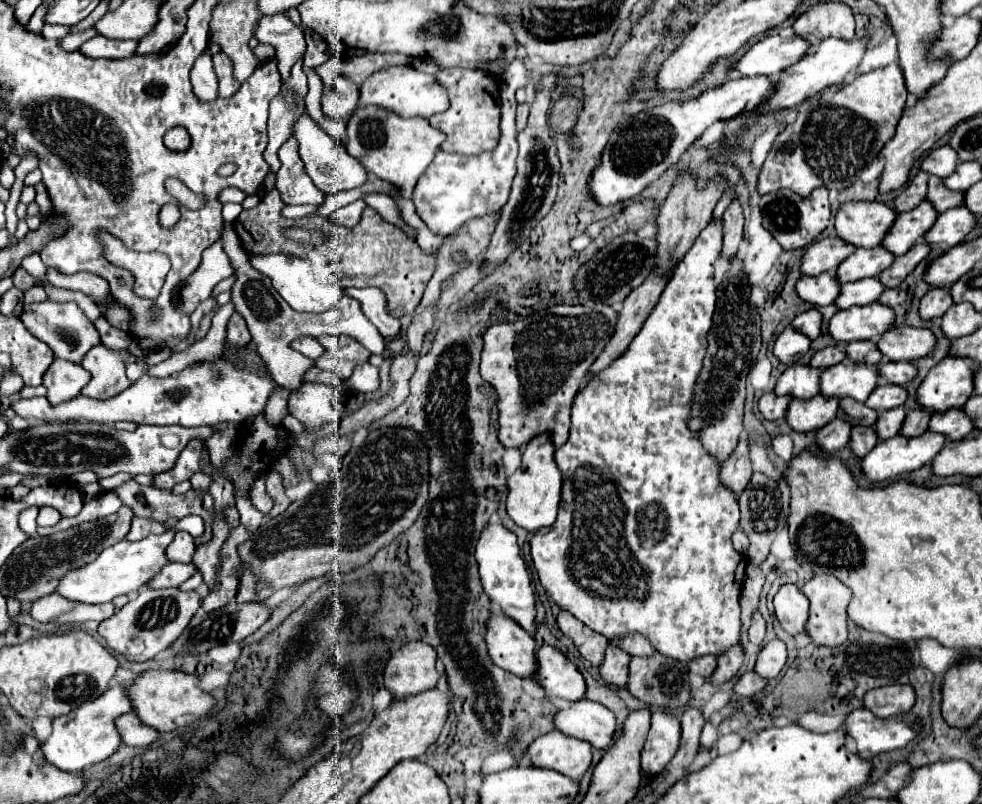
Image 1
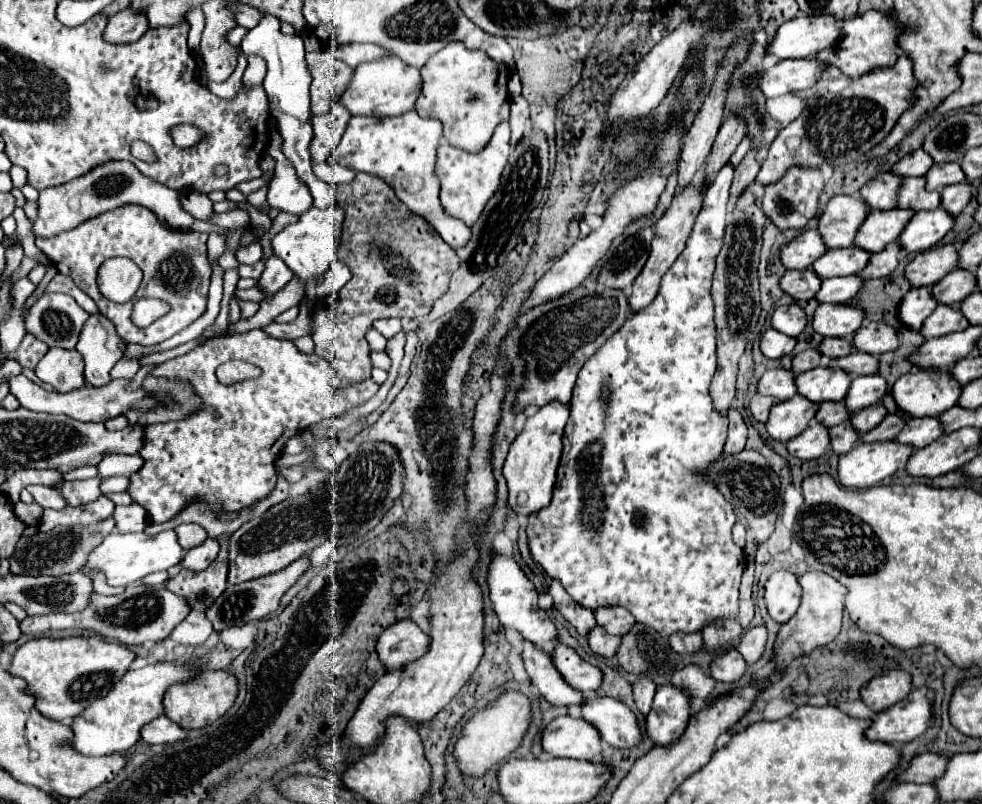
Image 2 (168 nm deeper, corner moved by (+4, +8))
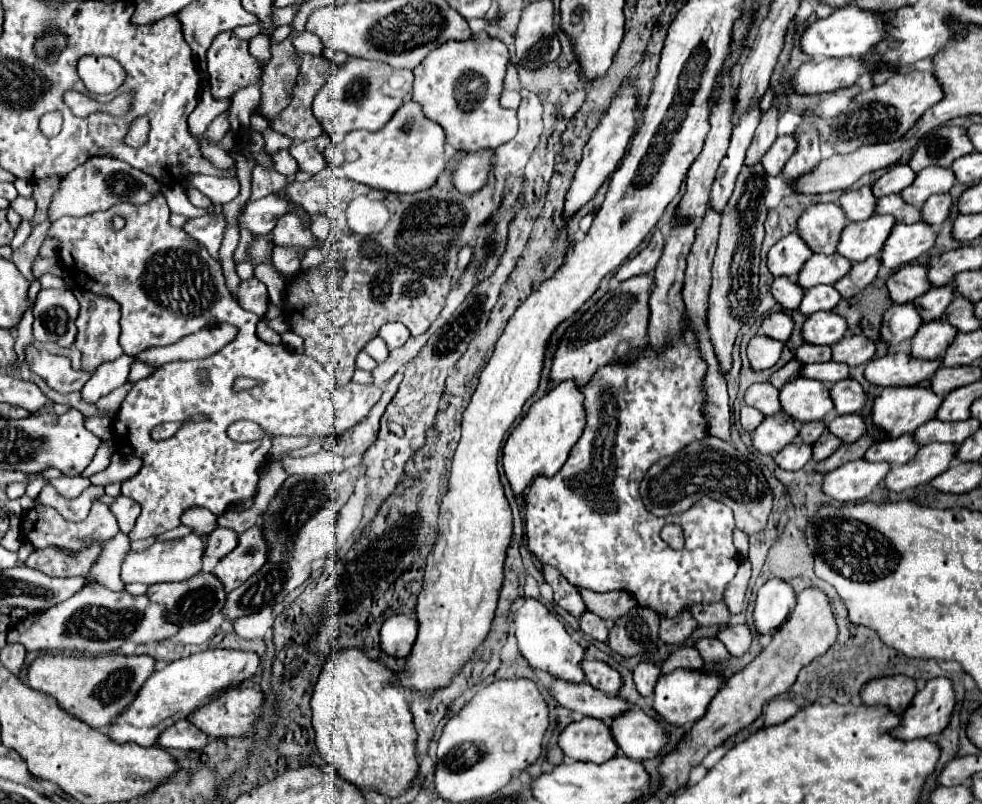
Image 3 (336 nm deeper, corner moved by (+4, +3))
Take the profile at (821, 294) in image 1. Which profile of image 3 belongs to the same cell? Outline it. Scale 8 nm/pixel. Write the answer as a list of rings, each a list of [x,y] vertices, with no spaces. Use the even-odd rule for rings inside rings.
[[[776,277],[772,283],[772,295],[784,309],[798,309],[804,299],[806,289],[788,277]]]

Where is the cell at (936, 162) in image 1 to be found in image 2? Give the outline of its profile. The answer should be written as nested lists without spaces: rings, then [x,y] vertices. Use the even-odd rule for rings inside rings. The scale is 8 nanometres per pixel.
[[[916,150],[916,152],[910,152],[910,154],[902,156],[890,168],[890,172],[896,174],[896,176],[902,176],[902,178],[906,178],[906,176],[924,176],[930,170],[932,164],[934,164],[934,160],[928,158],[928,154],[924,150]]]

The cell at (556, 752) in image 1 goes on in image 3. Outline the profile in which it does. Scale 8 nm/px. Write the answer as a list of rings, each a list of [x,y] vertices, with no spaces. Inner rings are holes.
[[[584,717],[582,721],[570,723],[558,739],[562,753],[574,761],[606,763],[616,753],[616,743],[608,725],[600,719]]]

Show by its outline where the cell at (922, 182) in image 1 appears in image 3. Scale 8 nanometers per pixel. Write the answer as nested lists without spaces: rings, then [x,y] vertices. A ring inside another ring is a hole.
[[[860,187],[856,191],[846,191],[840,197],[840,205],[850,221],[864,221],[876,213],[878,197],[872,193],[872,187]]]

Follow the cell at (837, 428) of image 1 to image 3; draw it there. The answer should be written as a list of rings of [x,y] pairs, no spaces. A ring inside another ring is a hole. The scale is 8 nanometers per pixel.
[[[798,443],[786,445],[780,453],[776,453],[774,459],[786,471],[804,469],[812,461],[812,445],[808,445],[808,443],[802,443],[802,445],[798,445]]]

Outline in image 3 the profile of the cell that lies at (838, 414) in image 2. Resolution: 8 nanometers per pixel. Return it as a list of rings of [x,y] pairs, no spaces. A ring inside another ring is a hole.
[[[826,421],[804,423],[804,425],[800,427],[800,439],[802,439],[804,443],[814,443],[824,431],[826,431]]]

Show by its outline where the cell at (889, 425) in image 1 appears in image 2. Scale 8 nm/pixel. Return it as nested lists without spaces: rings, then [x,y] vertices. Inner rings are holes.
[[[874,404],[874,406],[868,406],[864,410],[858,410],[850,416],[850,424],[854,430],[858,430],[860,434],[872,430],[874,426],[878,426],[882,422],[882,418],[886,416],[886,408],[882,404]]]

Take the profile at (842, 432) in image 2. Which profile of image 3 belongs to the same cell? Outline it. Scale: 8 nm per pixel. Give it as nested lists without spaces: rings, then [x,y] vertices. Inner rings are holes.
[[[824,431],[824,435],[820,435],[820,439],[814,443],[814,461],[828,459],[840,445],[842,445],[842,441],[836,439],[836,435]]]

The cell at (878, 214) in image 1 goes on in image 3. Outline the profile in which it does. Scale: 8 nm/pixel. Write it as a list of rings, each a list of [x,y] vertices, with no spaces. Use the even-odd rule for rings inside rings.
[[[816,203],[798,219],[798,233],[814,253],[834,255],[846,225],[846,213],[838,203]]]

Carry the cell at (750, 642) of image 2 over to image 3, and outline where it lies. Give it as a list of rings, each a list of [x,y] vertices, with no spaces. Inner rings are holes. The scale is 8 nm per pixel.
[[[736,625],[736,627],[724,627],[718,633],[718,639],[724,643],[724,647],[730,651],[734,657],[742,657],[750,645],[752,645],[752,633],[748,625]]]

